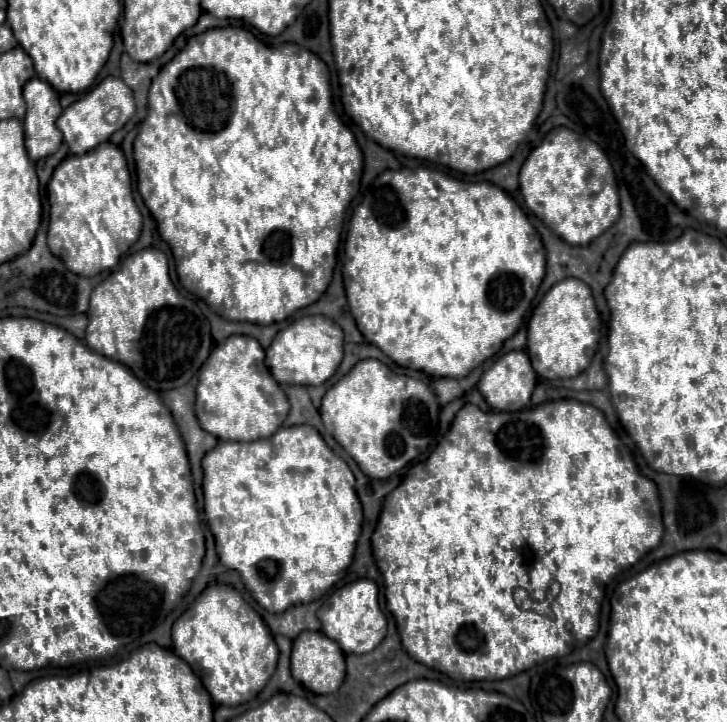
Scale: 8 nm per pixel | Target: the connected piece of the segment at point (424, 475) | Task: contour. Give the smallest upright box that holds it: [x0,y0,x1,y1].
[372,401,664,681]

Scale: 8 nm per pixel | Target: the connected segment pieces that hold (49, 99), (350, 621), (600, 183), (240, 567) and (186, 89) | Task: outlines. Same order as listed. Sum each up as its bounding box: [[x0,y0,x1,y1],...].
[[24,77,62,161],[316,579,386,653],[519,127,620,245],[202,425,362,613],[134,27,362,325]]

